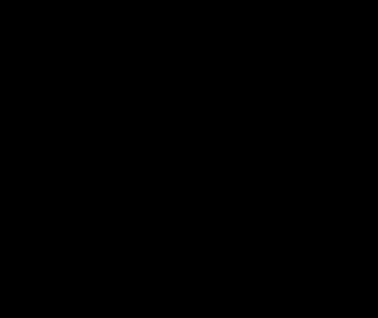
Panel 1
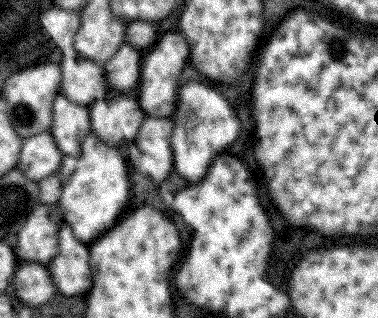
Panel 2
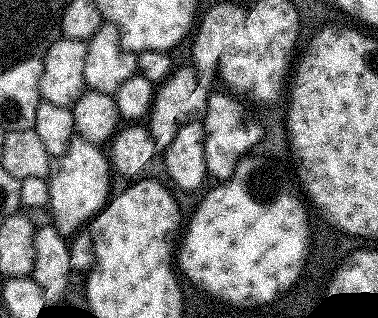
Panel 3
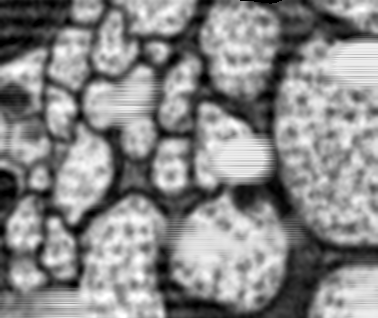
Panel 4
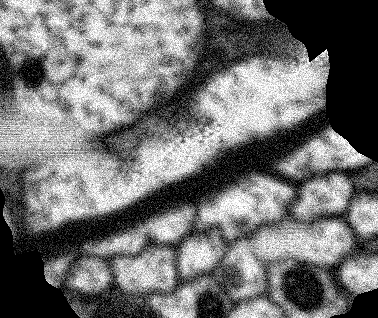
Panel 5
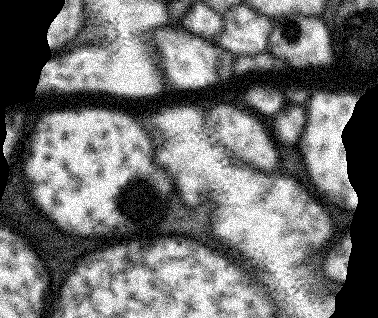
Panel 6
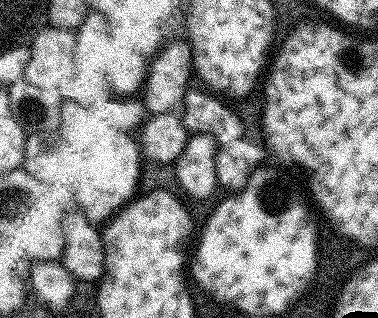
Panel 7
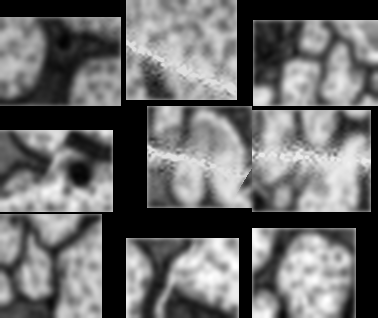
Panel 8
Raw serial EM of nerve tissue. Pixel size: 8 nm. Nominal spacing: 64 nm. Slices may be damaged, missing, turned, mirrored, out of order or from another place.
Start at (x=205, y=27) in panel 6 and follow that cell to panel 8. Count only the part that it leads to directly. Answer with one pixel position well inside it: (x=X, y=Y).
(x=282, y=196)

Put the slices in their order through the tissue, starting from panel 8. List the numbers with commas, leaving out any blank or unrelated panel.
8, 2, 4, 5, 7, 3, 6

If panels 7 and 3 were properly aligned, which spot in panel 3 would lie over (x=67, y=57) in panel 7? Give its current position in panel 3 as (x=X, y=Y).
(x=77, y=67)

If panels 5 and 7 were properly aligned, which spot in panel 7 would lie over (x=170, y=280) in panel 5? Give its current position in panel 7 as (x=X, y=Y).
(x=33, y=76)

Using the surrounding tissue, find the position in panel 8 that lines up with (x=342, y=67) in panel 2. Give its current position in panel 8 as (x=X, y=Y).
(x=86, y=192)

